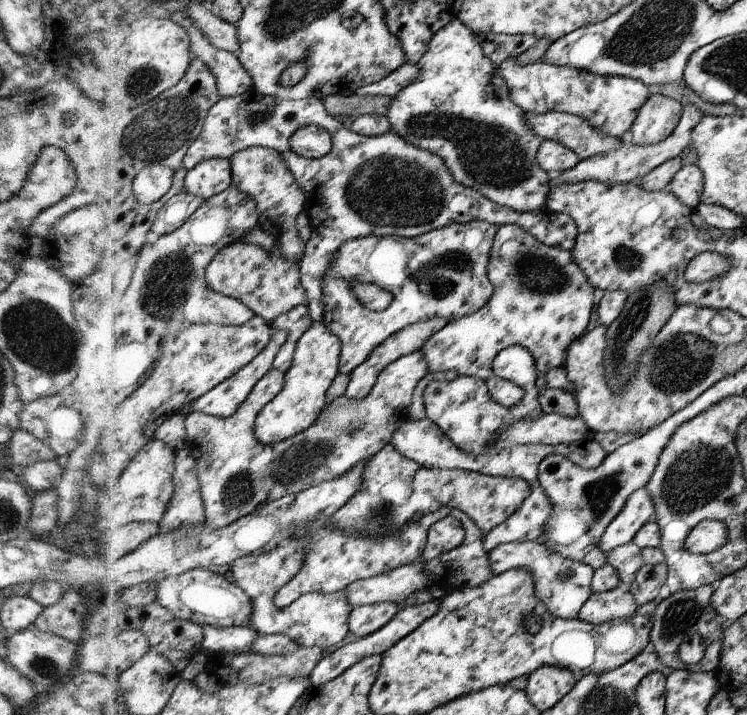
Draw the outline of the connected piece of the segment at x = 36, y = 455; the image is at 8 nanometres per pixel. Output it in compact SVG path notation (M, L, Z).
M20 426L11 435L10 457L15 464L22 467L35 464L37 461L58 459L48 446L45 446L41 441L38 441L38 438Z

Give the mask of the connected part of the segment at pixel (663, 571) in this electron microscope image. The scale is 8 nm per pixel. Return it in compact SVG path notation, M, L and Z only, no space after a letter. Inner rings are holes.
M665 562L644 564L638 572L635 582L629 586L630 592L635 596L638 606L652 602L665 585L668 568Z

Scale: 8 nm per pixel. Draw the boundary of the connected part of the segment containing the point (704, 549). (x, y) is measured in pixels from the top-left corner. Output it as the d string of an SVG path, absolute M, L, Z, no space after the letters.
M706 519L702 521L689 535L685 542L685 547L692 553L714 554L722 548L728 548L729 528L721 521Z

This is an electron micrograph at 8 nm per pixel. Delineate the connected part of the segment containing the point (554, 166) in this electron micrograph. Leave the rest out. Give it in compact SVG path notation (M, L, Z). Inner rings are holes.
M543 140L537 151L537 164L546 173L557 175L573 169L580 160L572 150L566 149L561 143Z

